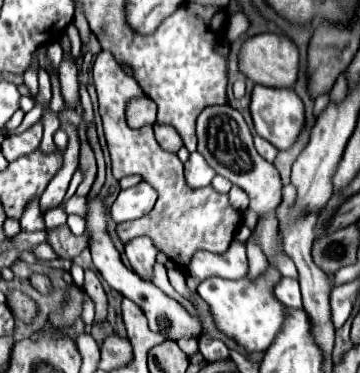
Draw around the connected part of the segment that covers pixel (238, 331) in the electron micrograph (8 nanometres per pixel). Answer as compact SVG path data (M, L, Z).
M267 264L265 272L257 280L225 280L225 278L207 278L199 284L197 294L209 304L211 316L215 320L215 326L219 332L223 332L227 338L237 342L247 354L253 352L267 352L267 348L275 342L277 334L283 328L287 306L281 304L275 296L275 286L283 274L275 264Z

